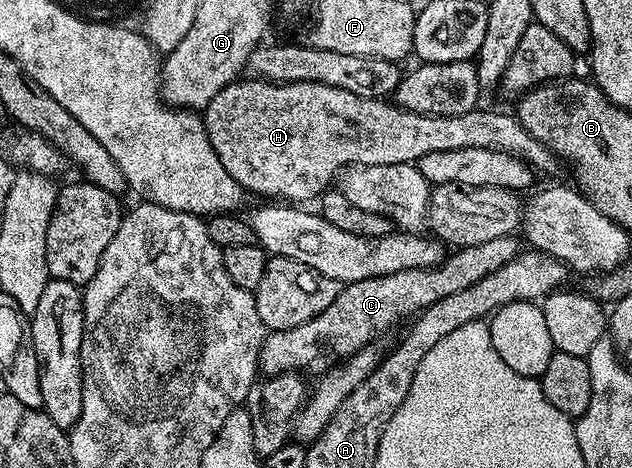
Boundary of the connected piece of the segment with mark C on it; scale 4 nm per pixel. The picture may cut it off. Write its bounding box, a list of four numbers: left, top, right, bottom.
[258,234,519,376]

